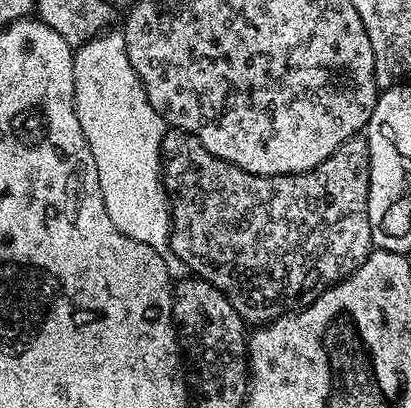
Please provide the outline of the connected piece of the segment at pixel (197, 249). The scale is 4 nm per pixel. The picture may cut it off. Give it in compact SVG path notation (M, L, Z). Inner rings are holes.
M168 129L164 133L164 140L160 147L160 170L163 176L164 190L168 192L168 204L172 207L172 251L184 264L189 272L197 279L205 279L210 285L217 287L223 295L234 305L234 309L243 317L245 324L263 325L271 323L280 316L299 311L302 307L309 307L314 300L335 283L341 283L349 275L354 274L358 265L374 249L372 246L372 230L370 229L370 213L368 212L368 198L370 197L370 153L368 152L367 138L357 137L338 145L334 153L322 165L304 175L255 175L246 173L233 163L222 161L222 157L214 157L188 131Z

